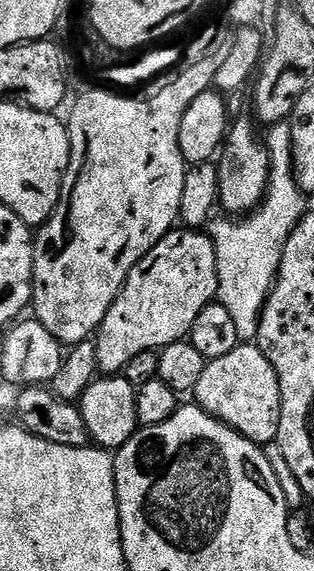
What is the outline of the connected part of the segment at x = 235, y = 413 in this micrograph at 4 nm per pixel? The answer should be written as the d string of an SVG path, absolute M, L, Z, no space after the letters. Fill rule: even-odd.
M241 342L222 358L209 360L202 379L194 393L195 403L203 412L209 412L215 420L230 425L255 444L265 445L275 441L280 421L280 383L275 367L252 342Z

